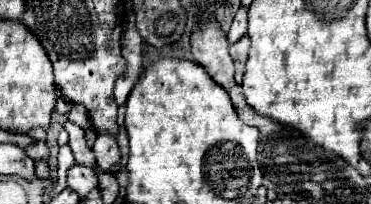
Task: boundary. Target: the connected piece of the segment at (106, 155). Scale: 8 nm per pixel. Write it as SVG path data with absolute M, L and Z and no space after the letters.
M98 133L96 143L94 143L94 153L96 153L96 163L102 171L110 171L118 161L120 161L120 151L116 137L112 133Z

